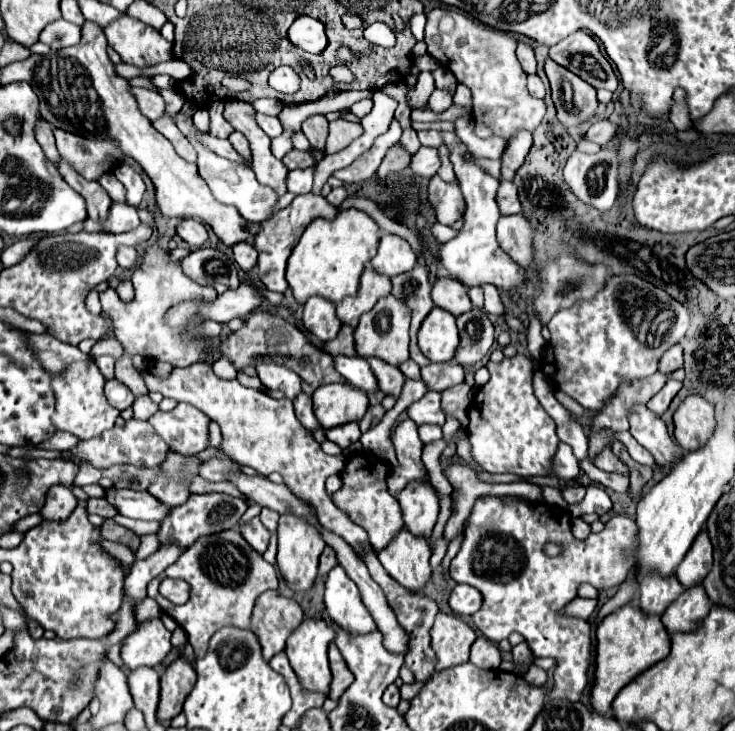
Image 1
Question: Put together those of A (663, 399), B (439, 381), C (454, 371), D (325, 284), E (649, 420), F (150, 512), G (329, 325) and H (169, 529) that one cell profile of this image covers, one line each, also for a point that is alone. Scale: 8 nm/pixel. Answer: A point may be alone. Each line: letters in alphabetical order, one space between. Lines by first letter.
A
B C
D
E
F
G
H

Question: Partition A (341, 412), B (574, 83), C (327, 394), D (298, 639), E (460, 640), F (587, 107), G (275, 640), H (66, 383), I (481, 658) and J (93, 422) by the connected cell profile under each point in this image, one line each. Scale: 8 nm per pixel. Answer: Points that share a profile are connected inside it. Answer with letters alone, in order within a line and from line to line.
A C
B F
D
E
G
H J
I

